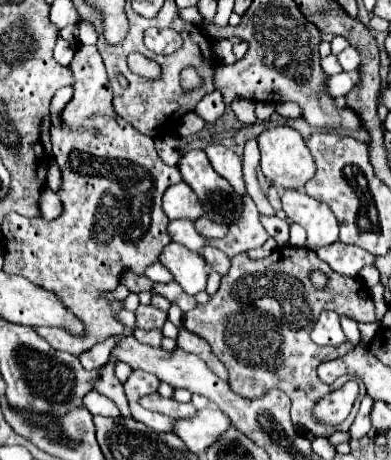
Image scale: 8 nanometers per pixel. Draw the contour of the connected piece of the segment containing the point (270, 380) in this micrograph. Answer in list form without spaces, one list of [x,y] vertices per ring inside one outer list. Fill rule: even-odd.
[[[283,246],[263,260],[251,260],[247,254],[237,254],[231,262],[233,266],[229,274],[223,276],[221,288],[213,294],[213,300],[187,312],[183,326],[209,342],[215,356],[225,364],[229,372],[229,386],[237,394],[245,398],[259,398],[261,394],[277,388],[291,398],[291,422],[295,426],[301,426],[315,436],[331,436],[335,430],[348,431],[366,395],[366,388],[359,378],[356,380],[360,396],[343,424],[317,424],[317,420],[313,420],[313,404],[344,382],[343,377],[337,378],[331,385],[321,382],[317,376],[319,364],[351,352],[353,344],[343,342],[339,346],[323,348],[313,344],[309,334],[313,322],[323,310],[349,312],[349,318],[355,322],[375,322],[375,306],[369,288],[359,278],[333,272],[317,258],[315,252],[305,248]],[[315,270],[329,278],[325,288],[315,288],[309,280]]]

